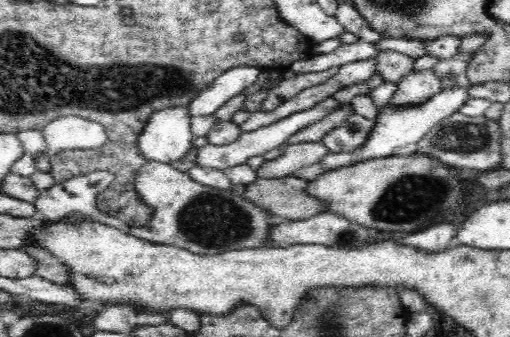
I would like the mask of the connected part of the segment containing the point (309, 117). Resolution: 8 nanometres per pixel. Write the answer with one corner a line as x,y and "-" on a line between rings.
328,97
317,102
312,108
295,112
272,124
257,128
256,130
243,132
236,140
228,144
214,145
208,143
198,148
197,165
208,168
226,169
245,164
250,158
254,158
254,156
263,156
266,152
269,152
268,150
272,150
272,148
276,148
286,143
290,136
296,134
296,132
300,132
302,128
306,128
306,126
310,126
310,124
314,124
314,122
325,119
340,105
341,104
333,97

